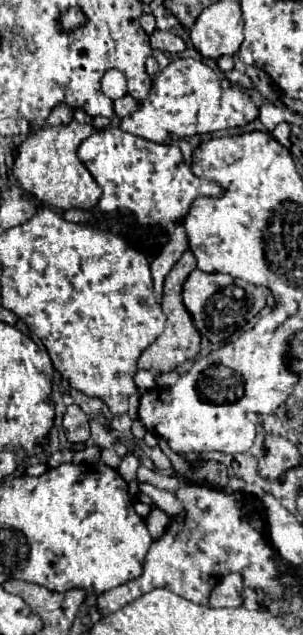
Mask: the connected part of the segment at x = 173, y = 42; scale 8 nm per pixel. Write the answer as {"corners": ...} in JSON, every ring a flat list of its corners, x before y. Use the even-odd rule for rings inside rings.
{"corners":[[153,30,153,34,149,34,149,44,151,48,167,50,173,54,181,54,185,50,185,42,167,30]]}

